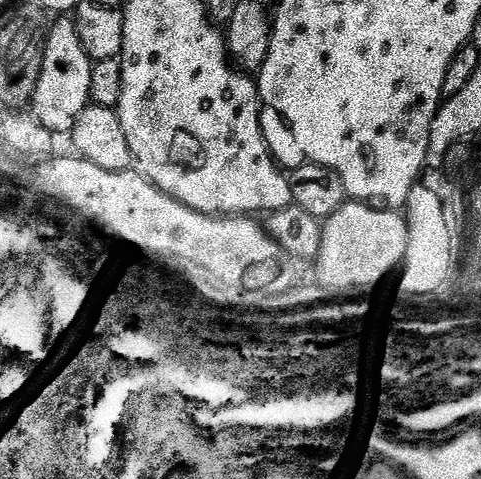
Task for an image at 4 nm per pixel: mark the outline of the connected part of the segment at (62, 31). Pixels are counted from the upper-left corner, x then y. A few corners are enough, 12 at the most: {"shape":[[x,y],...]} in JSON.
{"shape":[[76,21],[47,30],[31,113],[68,135],[91,104],[94,61]]}

